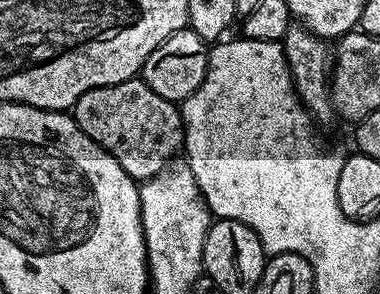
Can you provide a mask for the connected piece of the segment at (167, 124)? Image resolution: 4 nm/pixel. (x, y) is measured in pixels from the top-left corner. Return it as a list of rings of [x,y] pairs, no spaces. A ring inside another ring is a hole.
[[[142,78],[101,86],[81,94],[73,119],[79,131],[104,148],[136,182],[152,180],[172,163],[175,151],[184,147],[183,114],[174,100],[161,98]]]

